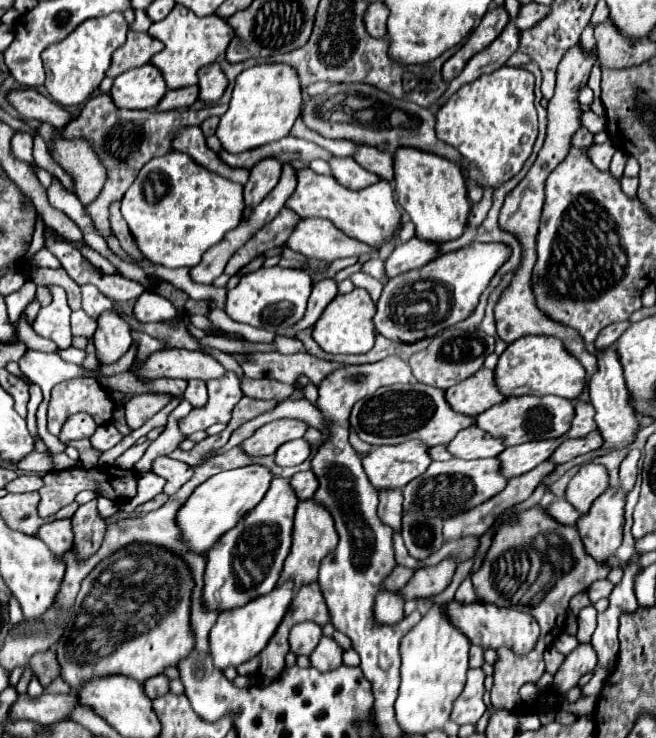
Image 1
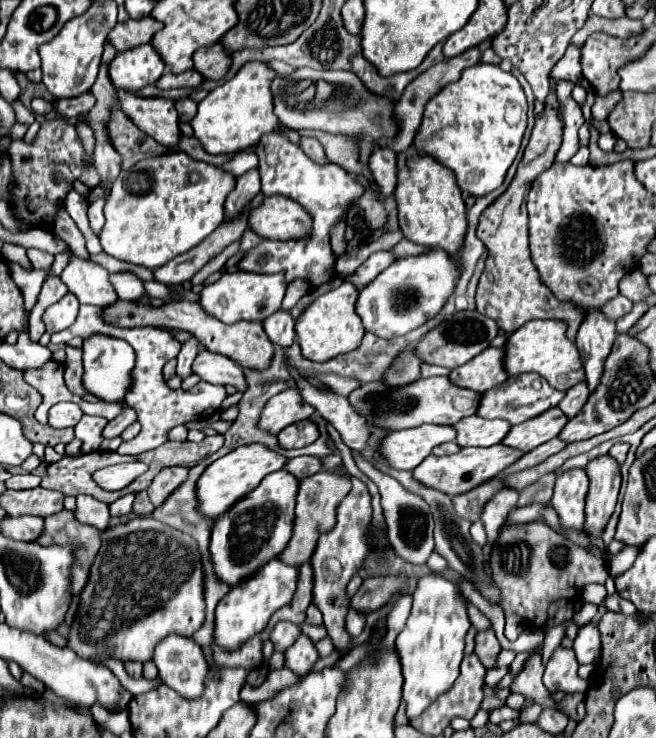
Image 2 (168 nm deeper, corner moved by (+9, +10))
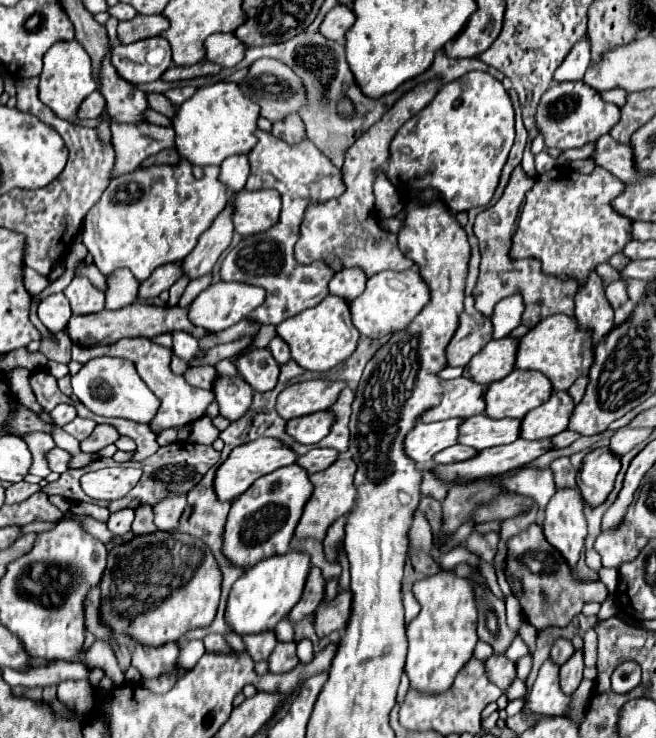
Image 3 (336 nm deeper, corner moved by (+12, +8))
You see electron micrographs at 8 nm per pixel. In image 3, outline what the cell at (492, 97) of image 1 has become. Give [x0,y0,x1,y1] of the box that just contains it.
[386,72,514,214]

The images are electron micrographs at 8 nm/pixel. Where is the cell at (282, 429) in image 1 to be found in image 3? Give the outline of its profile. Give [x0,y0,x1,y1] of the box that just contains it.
[276,380,344,422]

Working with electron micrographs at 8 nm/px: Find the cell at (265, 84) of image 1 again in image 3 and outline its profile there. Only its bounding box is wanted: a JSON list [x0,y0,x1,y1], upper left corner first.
[174,82,260,168]

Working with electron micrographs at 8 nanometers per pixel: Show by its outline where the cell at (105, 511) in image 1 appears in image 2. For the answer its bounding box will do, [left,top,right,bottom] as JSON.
[75,496,109,532]

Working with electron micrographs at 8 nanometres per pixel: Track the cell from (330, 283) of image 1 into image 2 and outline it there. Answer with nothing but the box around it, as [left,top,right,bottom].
[263,312,295,348]

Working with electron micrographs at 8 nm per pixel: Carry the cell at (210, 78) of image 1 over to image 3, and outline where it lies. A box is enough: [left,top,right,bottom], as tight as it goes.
[204,34,246,68]

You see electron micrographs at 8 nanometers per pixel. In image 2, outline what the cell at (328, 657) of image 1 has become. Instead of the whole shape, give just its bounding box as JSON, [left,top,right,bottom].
[285,636,319,674]

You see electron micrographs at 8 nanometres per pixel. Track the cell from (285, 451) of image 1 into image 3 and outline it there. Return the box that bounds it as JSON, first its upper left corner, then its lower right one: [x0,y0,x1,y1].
[286,410,334,444]

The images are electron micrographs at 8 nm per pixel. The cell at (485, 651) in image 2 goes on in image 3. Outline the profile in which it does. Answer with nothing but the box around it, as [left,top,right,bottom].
[484,656,516,690]

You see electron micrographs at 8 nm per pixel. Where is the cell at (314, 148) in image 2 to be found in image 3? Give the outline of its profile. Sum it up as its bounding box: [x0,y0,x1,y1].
[272,114,306,144]

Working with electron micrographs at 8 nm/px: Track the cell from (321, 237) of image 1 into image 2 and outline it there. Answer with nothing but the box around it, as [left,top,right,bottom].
[249,196,309,240]

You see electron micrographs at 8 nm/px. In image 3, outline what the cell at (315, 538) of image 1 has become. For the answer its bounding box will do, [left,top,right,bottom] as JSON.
[296,458,356,540]

